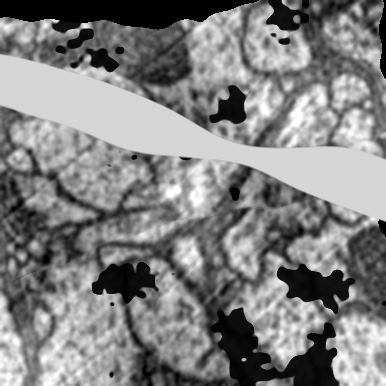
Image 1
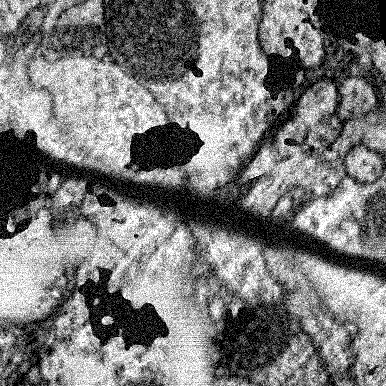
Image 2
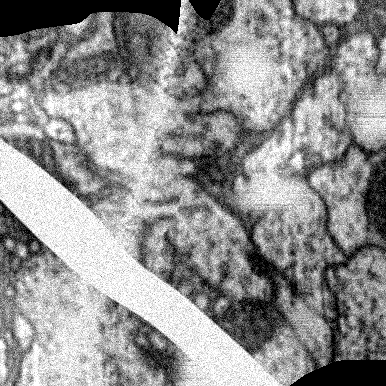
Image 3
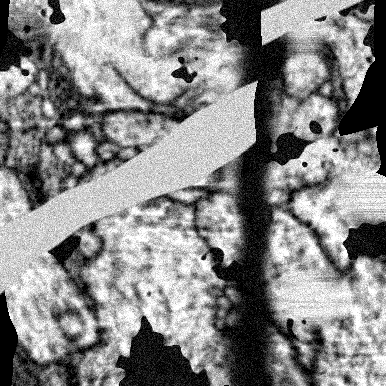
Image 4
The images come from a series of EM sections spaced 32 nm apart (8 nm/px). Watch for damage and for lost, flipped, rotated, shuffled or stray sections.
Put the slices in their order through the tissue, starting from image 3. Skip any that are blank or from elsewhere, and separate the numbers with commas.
3, 2, 1, 4

